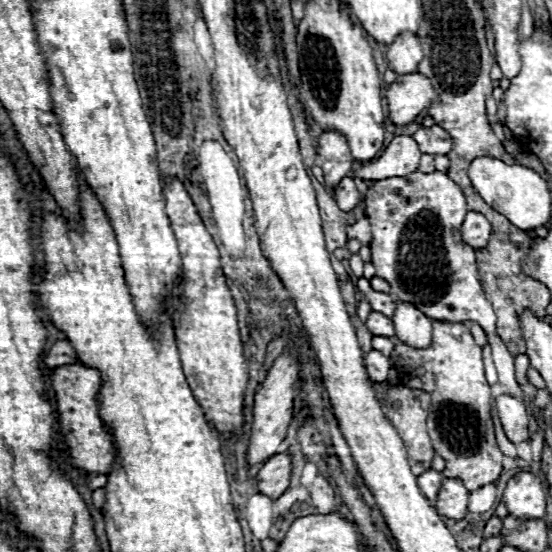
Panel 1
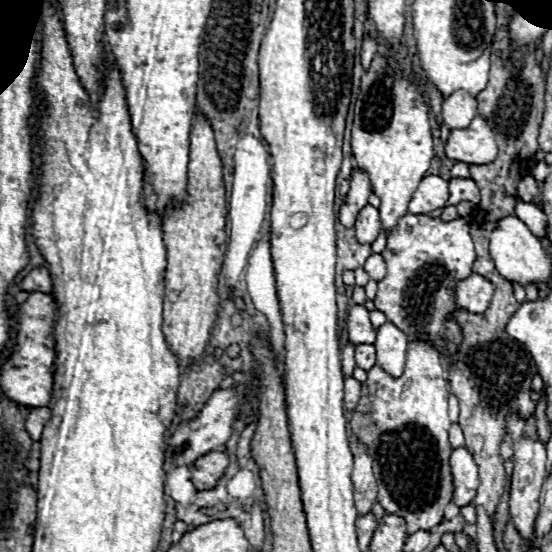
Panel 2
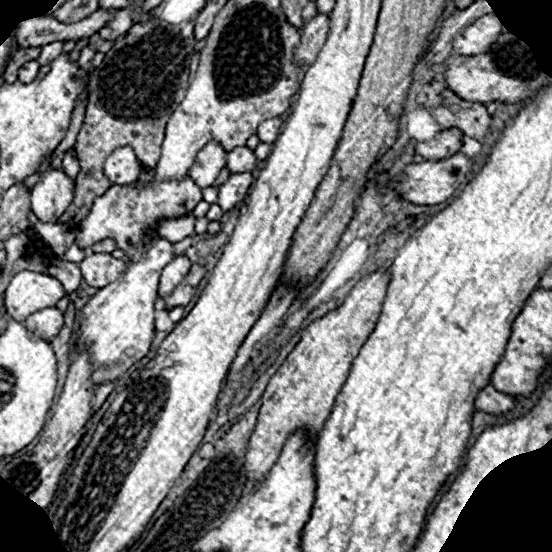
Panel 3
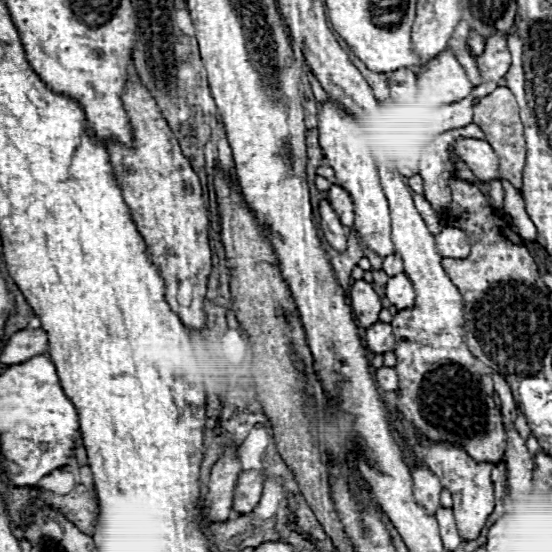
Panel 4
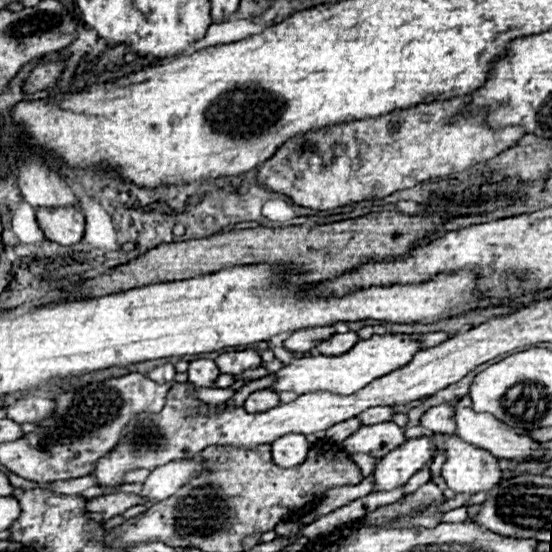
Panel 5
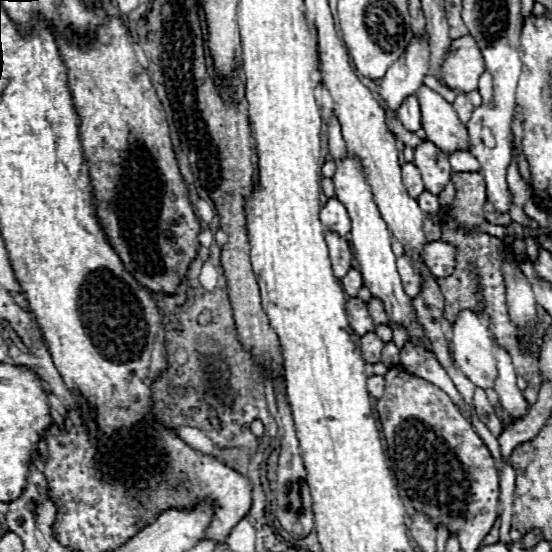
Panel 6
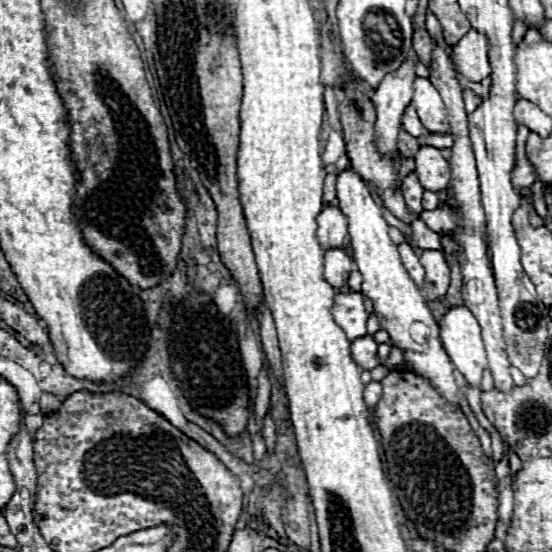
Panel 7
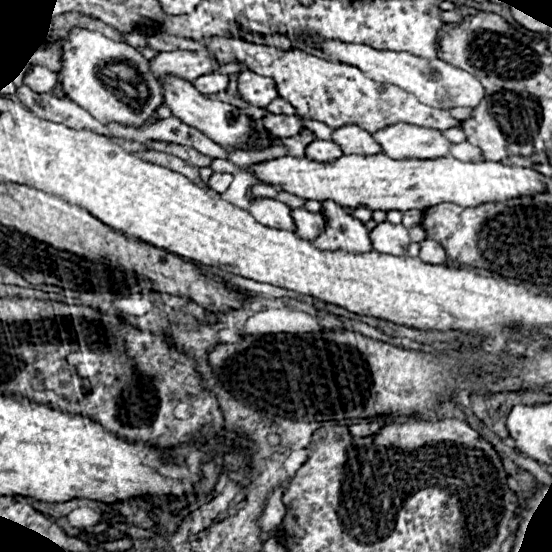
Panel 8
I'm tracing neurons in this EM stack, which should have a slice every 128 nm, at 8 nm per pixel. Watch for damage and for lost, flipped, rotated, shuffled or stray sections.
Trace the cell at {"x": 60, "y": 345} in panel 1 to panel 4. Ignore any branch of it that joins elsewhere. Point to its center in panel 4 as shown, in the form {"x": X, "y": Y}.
{"x": 23, "y": 345}

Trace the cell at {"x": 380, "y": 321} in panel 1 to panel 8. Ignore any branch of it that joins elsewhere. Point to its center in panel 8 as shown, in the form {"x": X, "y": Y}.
{"x": 385, "y": 237}

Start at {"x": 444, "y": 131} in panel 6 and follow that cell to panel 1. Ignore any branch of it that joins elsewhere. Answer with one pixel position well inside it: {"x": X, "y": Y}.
{"x": 518, "y": 192}

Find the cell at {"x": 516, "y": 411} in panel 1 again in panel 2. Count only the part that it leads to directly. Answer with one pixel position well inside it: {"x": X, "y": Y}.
{"x": 465, "y": 470}

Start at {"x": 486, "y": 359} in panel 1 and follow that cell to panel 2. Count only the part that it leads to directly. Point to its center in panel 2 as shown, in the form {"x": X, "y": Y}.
{"x": 456, "y": 437}

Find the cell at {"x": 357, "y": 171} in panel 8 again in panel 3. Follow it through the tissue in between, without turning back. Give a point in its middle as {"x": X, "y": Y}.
{"x": 118, "y": 321}

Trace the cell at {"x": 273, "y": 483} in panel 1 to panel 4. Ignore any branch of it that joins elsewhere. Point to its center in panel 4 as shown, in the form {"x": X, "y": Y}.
{"x": 250, "y": 487}

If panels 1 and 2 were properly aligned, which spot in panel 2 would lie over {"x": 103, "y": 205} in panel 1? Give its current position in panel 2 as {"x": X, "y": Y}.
{"x": 131, "y": 158}

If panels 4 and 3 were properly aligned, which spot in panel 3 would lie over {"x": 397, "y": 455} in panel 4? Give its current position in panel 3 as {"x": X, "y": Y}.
{"x": 323, "y": 65}

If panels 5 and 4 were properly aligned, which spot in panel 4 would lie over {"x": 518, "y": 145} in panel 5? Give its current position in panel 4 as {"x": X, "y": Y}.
{"x": 129, "y": 43}

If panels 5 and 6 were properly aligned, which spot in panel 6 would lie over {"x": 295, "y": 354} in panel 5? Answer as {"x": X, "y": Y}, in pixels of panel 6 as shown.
{"x": 353, "y": 252}

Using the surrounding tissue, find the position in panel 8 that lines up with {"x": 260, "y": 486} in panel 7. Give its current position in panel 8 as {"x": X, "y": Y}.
{"x": 454, "y": 389}

